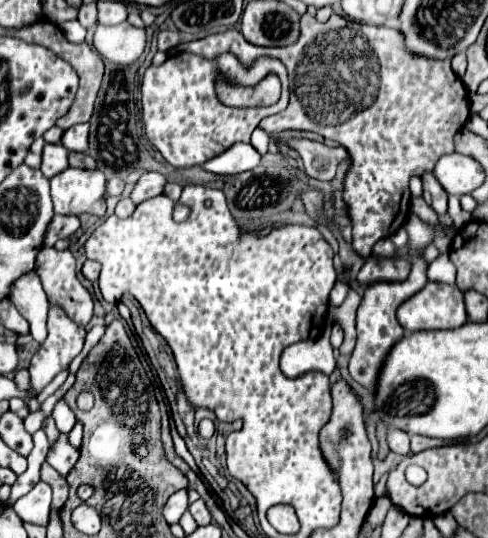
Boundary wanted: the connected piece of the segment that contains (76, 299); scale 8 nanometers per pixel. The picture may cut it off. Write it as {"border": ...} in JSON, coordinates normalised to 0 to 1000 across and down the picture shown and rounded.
{"border":[[[88,461],[76,476],[72,506],[84,517],[100,558],[125,565],[158,602],[178,606],[191,587],[191,554],[154,517],[154,480],[145,468]]]}

